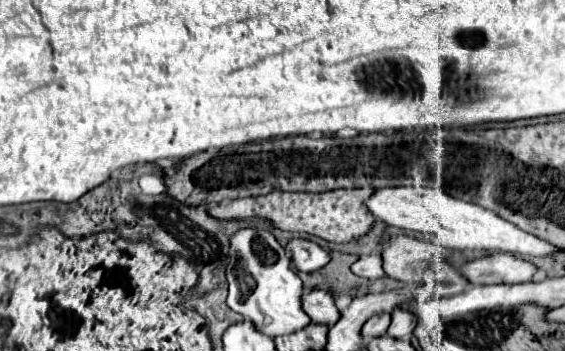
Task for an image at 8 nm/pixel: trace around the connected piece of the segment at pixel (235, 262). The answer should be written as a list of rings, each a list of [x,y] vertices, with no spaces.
[[[245,227],[229,237],[229,257],[227,257],[227,283],[229,297],[227,305],[241,313],[245,319],[253,319],[265,335],[285,335],[297,331],[311,323],[311,319],[301,311],[303,283],[299,275],[291,269],[291,259],[285,249],[277,243],[273,233],[265,227]]]

